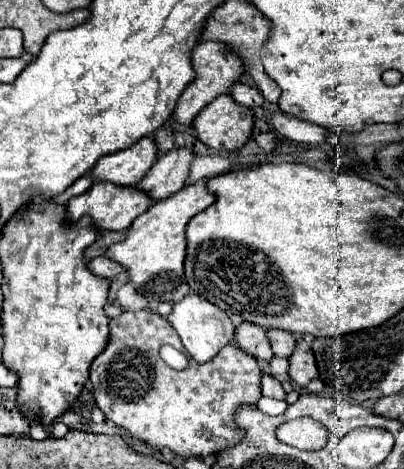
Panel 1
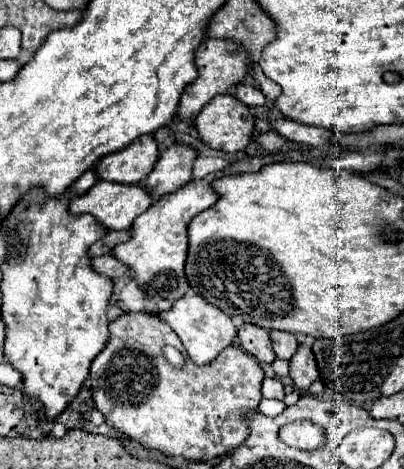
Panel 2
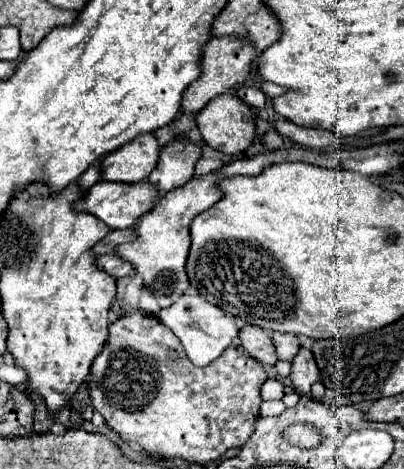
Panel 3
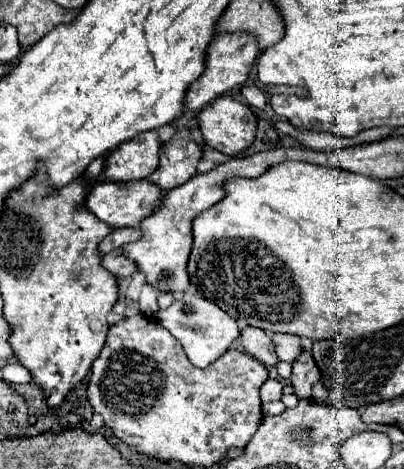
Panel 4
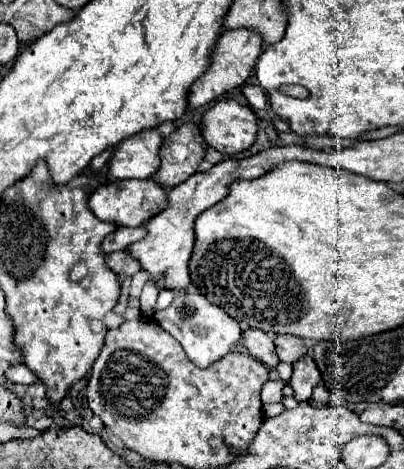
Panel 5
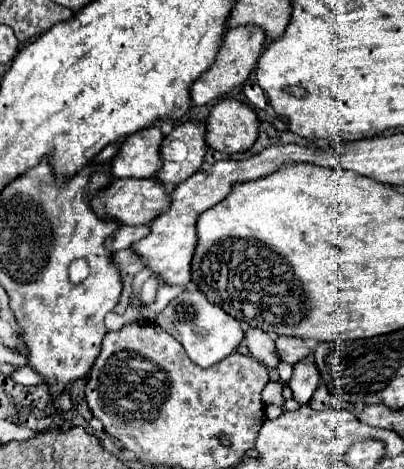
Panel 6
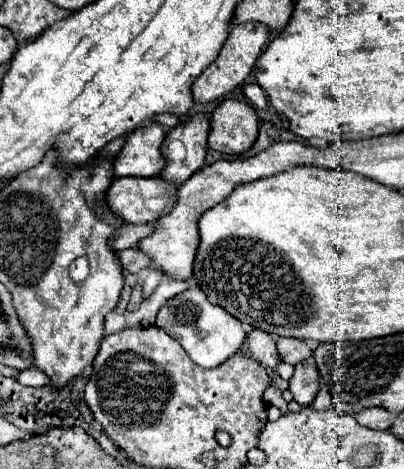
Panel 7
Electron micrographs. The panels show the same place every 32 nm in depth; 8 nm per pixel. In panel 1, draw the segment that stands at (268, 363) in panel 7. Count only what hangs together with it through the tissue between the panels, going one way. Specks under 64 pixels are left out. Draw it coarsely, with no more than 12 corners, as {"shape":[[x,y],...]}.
{"shape":[[236,326],[236,344],[254,358],[270,360],[274,352],[262,326]]}

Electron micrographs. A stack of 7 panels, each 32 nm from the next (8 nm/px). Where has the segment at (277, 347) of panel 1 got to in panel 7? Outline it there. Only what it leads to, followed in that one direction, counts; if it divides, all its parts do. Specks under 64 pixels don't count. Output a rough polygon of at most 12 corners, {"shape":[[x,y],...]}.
{"shape":[[278,338],[280,358],[292,366],[312,356],[298,338]]}

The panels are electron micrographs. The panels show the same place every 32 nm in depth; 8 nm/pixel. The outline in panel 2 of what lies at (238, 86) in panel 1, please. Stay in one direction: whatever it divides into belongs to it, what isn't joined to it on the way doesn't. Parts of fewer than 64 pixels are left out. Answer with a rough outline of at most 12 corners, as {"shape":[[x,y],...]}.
{"shape":[[238,84],[234,96],[246,106],[264,106],[264,94]]}

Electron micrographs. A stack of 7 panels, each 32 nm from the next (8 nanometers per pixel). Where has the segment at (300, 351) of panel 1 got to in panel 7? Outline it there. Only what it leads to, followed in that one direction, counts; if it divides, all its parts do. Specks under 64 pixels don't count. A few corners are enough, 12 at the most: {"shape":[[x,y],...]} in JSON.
{"shape":[[310,362],[296,364],[290,392],[308,406],[318,392],[320,374]]}

